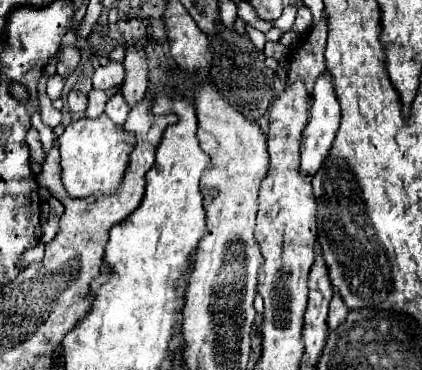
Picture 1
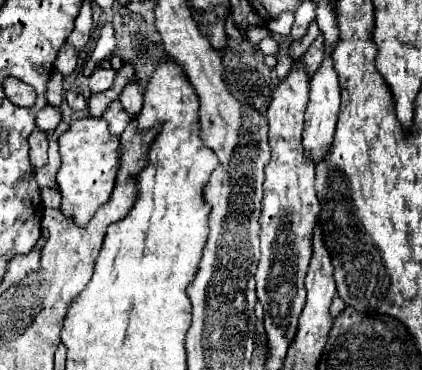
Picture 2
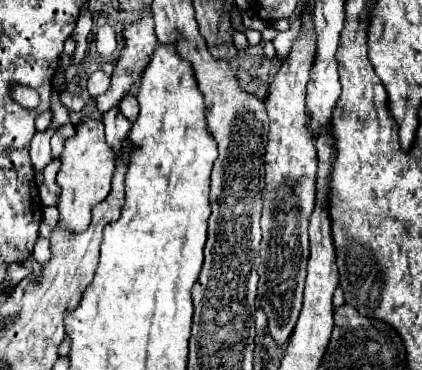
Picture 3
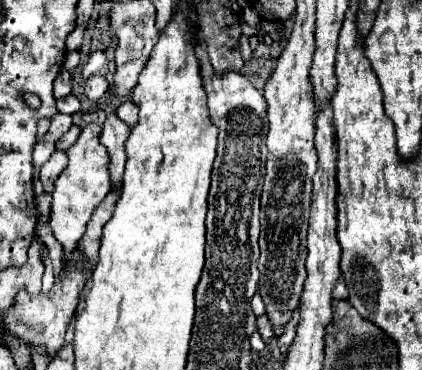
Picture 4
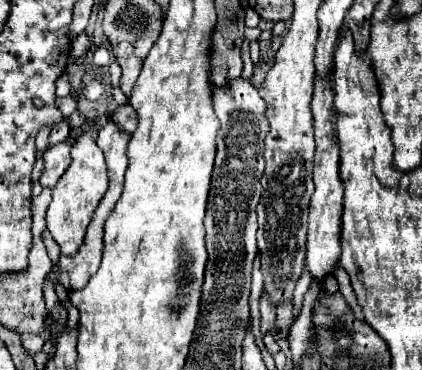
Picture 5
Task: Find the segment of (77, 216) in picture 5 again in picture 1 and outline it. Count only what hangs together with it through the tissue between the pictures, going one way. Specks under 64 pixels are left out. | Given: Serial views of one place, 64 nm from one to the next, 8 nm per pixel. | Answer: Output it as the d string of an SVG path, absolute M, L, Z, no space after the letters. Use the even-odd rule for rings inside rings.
M106 114L98 118L80 118L66 126L62 136L56 138L60 146L60 166L62 166L62 184L70 198L86 200L90 196L108 196L112 194L124 176L128 166L128 156L134 148L134 136L118 128Z

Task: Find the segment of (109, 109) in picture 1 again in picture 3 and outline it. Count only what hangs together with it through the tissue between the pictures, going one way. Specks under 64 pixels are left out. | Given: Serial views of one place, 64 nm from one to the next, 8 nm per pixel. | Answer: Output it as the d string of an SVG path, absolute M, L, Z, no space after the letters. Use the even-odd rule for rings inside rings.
M116 106L110 108L104 114L102 122L106 126L106 144L110 144L114 154L116 154L116 158L120 158L122 156L122 142L126 140L132 124L124 116L120 116L120 110Z

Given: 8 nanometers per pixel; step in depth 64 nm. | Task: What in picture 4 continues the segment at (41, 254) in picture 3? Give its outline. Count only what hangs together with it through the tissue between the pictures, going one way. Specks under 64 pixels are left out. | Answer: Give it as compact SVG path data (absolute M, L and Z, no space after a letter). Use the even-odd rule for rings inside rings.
M44 244L44 248L42 248L42 260L45 264L45 272L42 279L42 292L45 294L49 294L51 287L54 284L54 275L52 262L49 257L49 252L47 246Z

